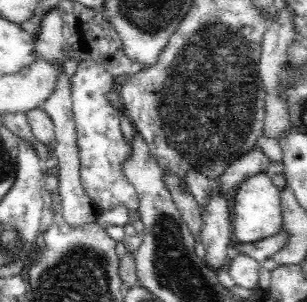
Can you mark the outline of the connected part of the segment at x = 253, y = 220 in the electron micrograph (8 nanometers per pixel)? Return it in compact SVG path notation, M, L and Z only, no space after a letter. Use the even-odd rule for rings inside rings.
M257 173L246 178L238 186L232 212L235 214L232 221L234 243L251 244L277 234L283 224L281 197L279 187L271 181L271 175Z

